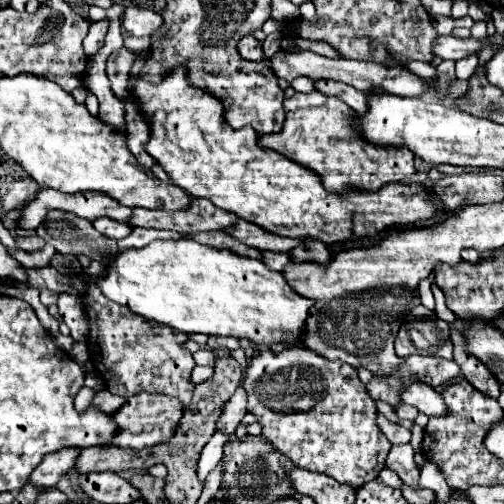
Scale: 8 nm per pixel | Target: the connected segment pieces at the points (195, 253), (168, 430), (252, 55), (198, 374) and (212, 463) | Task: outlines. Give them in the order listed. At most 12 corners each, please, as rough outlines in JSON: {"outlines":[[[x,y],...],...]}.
{"outlines":[[[192,238],[118,252],[100,292],[178,332],[296,344],[312,300]],[[136,394],[110,414],[110,446],[142,450],[174,434],[184,406]],[[252,34],[238,44],[242,58],[262,60],[262,42]],[[196,365],[191,380],[197,385],[213,376],[213,368]],[[216,432],[198,460],[198,478],[208,474],[222,460],[222,444],[228,438]]]}

